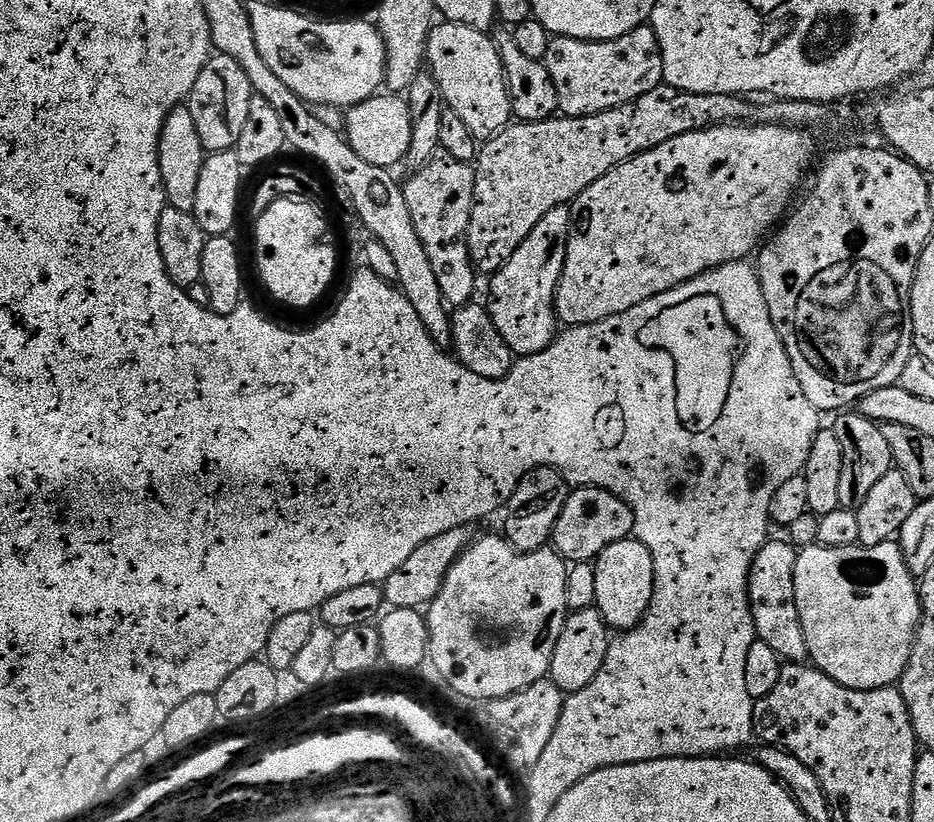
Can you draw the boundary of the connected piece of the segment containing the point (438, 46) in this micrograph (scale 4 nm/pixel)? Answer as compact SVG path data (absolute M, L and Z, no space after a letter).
M437 23L428 36L426 68L442 90L442 98L447 111L458 114L458 118L462 118L462 122L466 122L470 134L474 134L477 141L487 142L493 136L497 136L502 129L508 127L513 119L508 83L504 77L500 49L496 47L495 39L488 32L479 32L470 26L461 24Z

